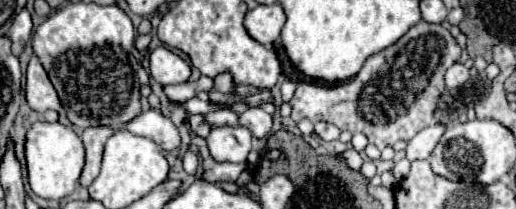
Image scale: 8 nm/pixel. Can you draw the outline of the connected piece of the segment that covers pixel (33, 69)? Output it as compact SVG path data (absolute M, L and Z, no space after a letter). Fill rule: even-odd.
M33 56L29 60L29 66L27 66L25 98L27 98L29 108L35 110L35 112L45 112L45 110L57 110L57 112L61 112L59 96L57 96L53 84L49 82L49 76L43 70L41 62L37 60L37 56Z

